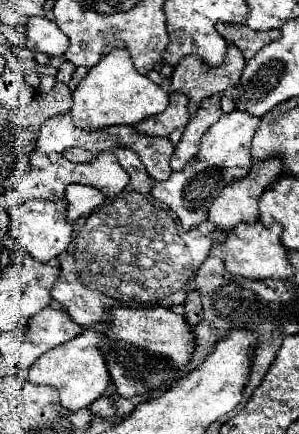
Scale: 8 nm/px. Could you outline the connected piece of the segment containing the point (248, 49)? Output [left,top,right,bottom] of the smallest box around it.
[217,24,279,60]

